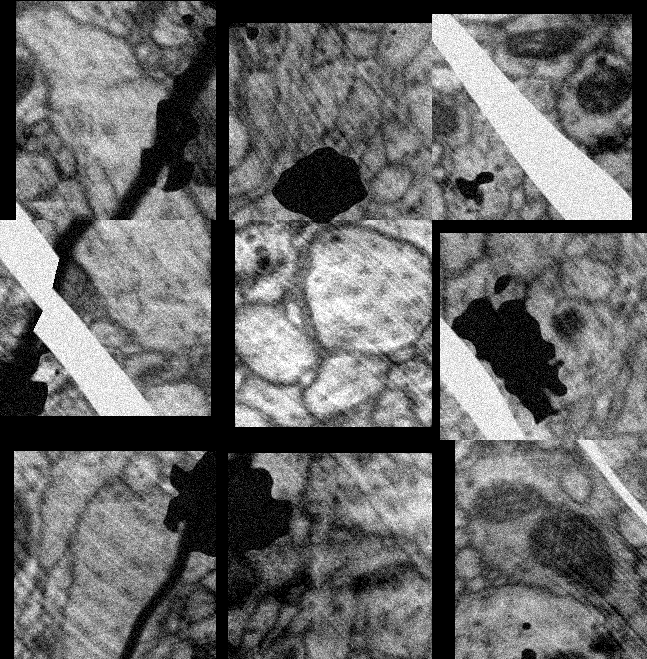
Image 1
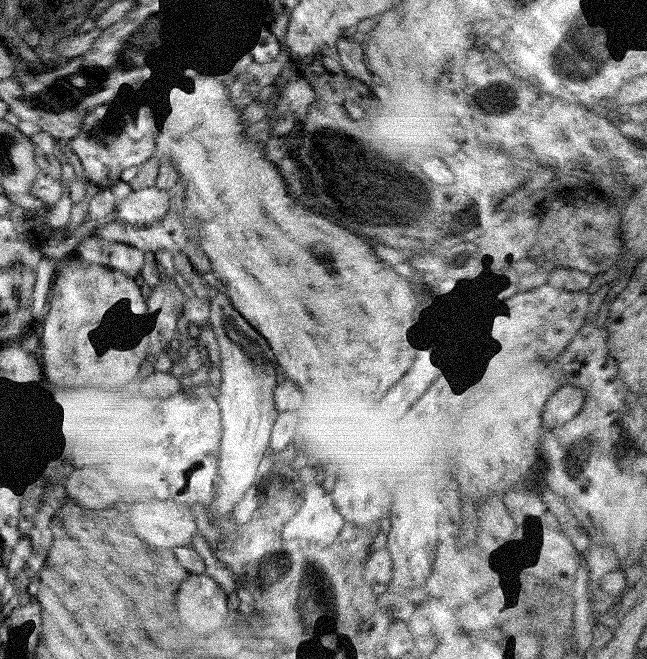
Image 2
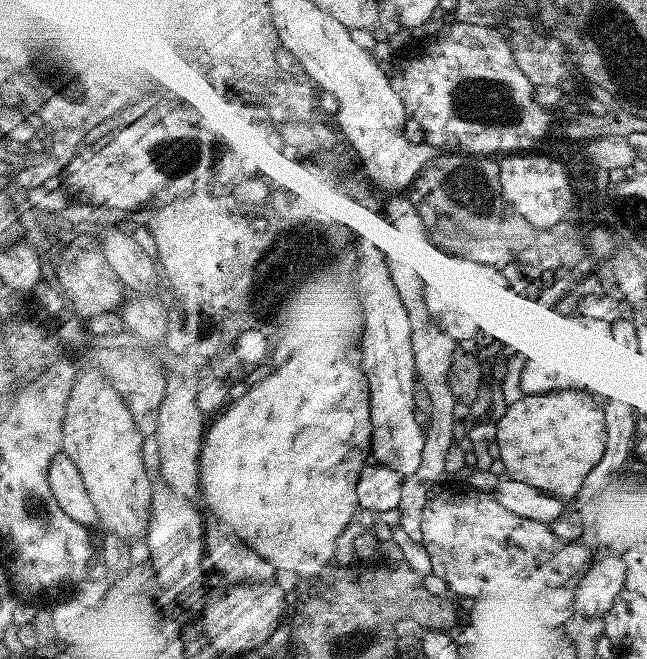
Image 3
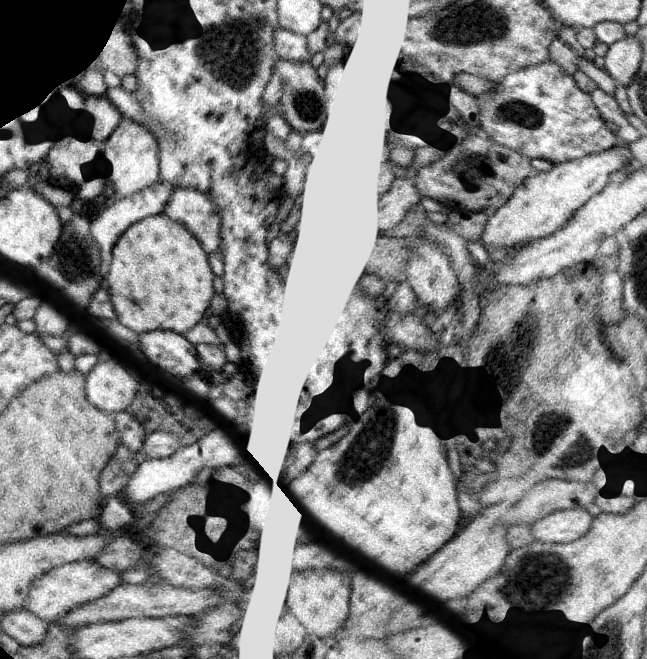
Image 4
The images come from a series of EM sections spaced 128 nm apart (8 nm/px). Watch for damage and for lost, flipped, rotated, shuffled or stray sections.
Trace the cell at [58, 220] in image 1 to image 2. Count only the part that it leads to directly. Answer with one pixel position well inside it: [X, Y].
[170, 234]

